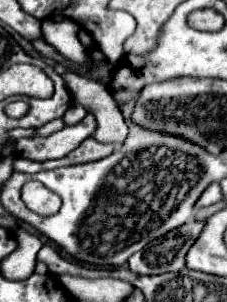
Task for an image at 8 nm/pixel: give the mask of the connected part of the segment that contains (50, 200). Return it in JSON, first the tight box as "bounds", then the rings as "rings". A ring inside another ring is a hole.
{"bounds":[21,181,61,215],"rings":[[[37,181],[27,182],[22,187],[21,197],[25,205],[39,215],[53,215],[61,207],[61,199],[57,197],[57,194]]]}

